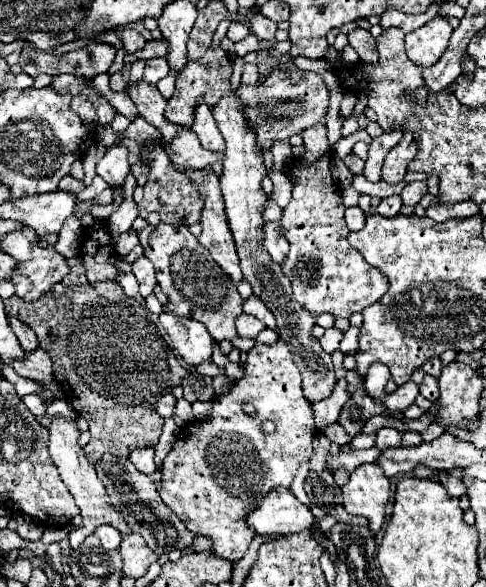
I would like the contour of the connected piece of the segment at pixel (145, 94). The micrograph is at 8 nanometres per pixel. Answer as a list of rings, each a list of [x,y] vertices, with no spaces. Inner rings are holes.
[[[145,81],[133,83],[129,87],[129,97],[137,105],[139,115],[143,119],[147,119],[149,123],[153,123],[161,131],[163,143],[171,141],[171,137],[175,137],[175,133],[179,131],[179,125],[173,125],[173,123],[165,121],[165,117],[163,117],[163,105],[167,105],[167,99],[159,93],[159,89],[155,85],[145,83]]]

